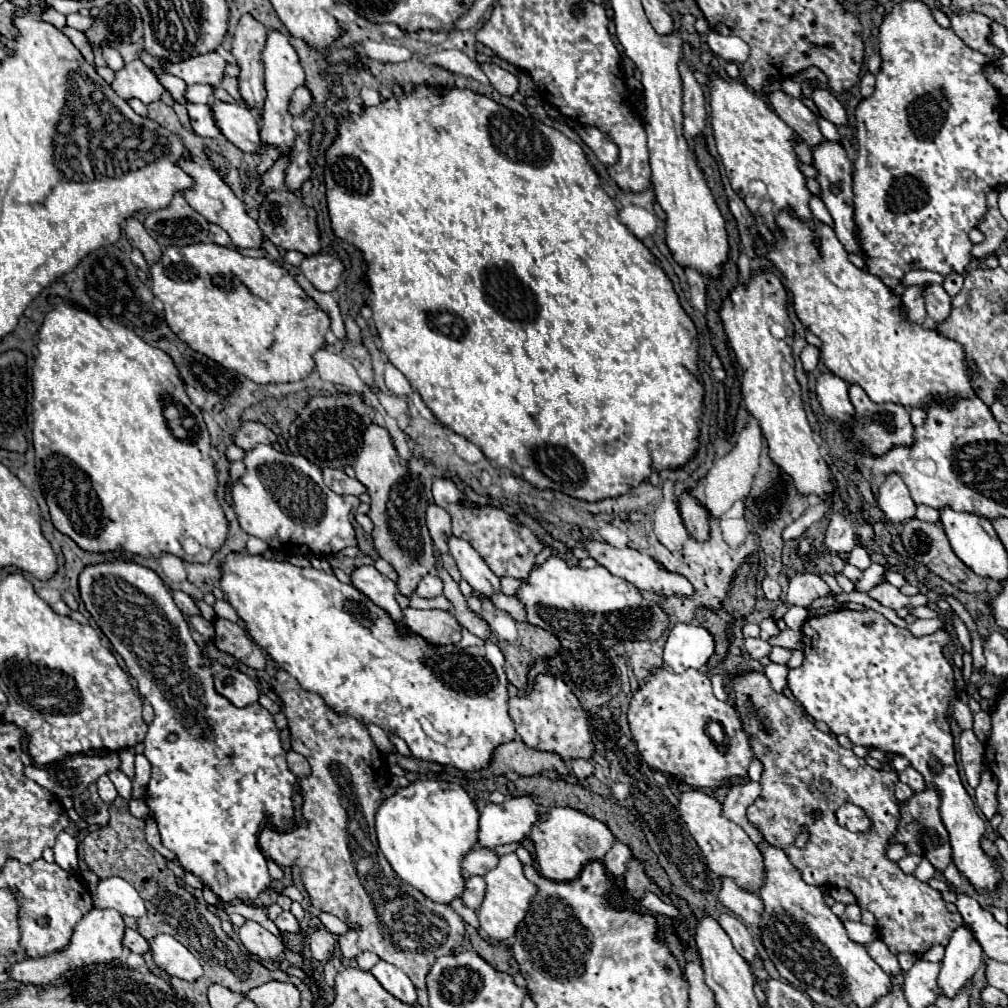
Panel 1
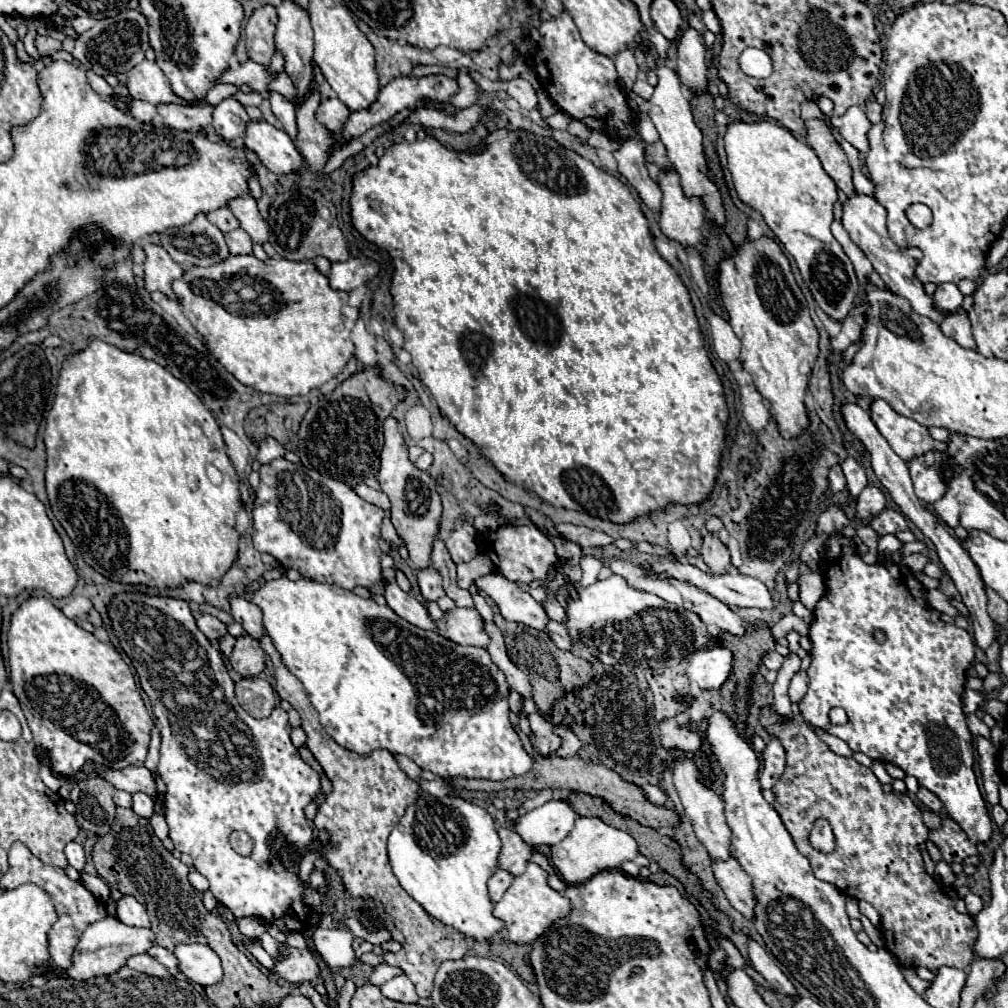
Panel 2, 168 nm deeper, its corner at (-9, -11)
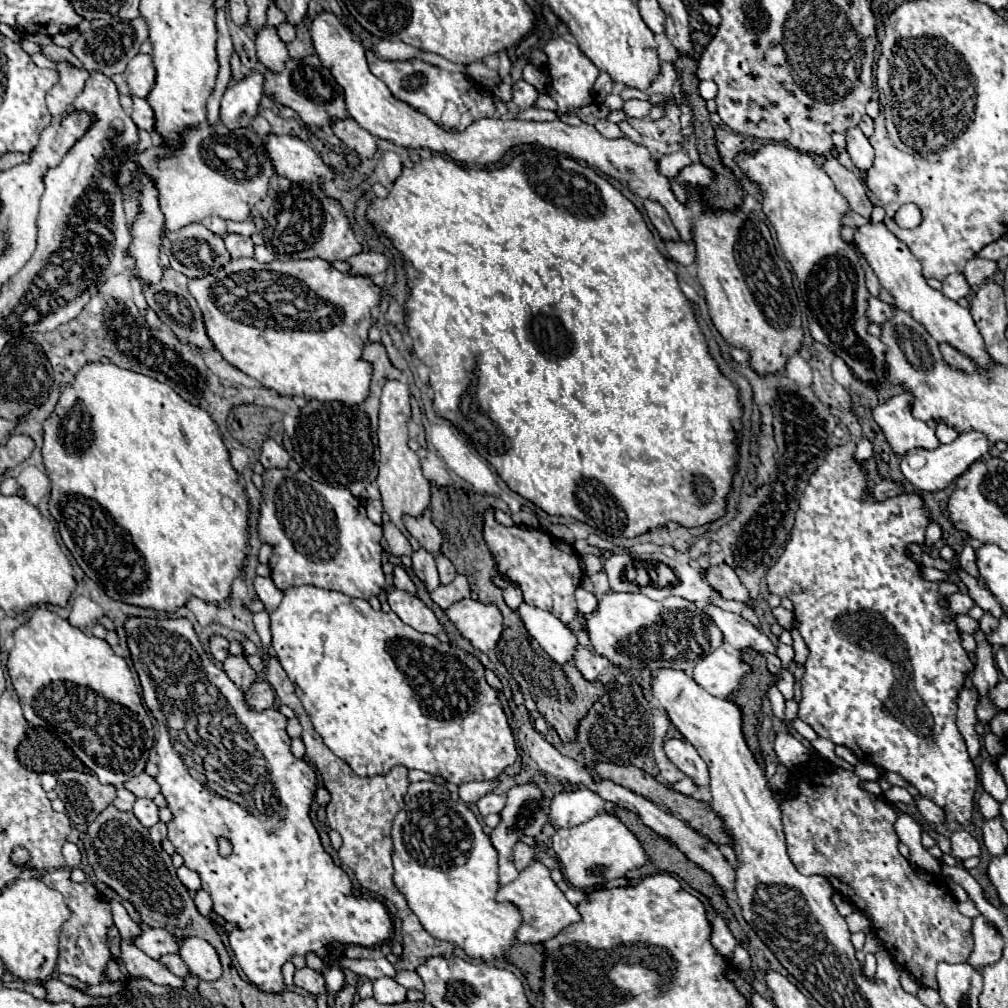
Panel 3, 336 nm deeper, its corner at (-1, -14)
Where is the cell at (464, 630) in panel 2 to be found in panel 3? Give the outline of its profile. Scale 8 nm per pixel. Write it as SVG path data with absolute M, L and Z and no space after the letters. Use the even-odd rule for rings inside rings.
M471 598L461 600L447 610L447 616L459 628L459 632L483 652L493 650L503 632L503 614L491 602L485 604Z

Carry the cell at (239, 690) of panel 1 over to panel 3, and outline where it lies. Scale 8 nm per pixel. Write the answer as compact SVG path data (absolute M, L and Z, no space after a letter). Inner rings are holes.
M255 682L247 692L245 698L249 702L249 706L253 706L255 710L265 710L271 708L275 702L275 690L271 688L269 682Z

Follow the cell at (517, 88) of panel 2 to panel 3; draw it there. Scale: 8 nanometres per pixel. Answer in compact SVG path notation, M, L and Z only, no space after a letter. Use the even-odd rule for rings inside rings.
M525 80L513 84L513 102L515 102L521 110L535 106L537 96L539 96L539 92L537 92L531 84L527 84Z

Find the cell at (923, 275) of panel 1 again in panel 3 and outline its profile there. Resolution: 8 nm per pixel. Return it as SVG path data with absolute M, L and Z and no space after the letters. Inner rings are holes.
M973 258L973 260L969 260L967 266L965 266L965 270L963 270L967 282L969 282L973 288L981 286L981 284L983 284L987 278L991 278L995 272L997 272L997 262L993 262L993 260L983 260L983 258Z

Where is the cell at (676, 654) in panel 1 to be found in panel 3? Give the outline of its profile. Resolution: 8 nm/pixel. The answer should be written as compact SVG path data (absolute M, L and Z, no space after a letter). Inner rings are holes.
M725 648L715 650L693 670L697 684L719 698L729 698L747 674L751 674L751 666L741 660L741 654L727 652Z

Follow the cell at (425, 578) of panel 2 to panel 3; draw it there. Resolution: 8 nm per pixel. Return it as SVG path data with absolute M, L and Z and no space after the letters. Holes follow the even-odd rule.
M419 548L413 556L413 570L419 576L419 580L423 580L425 588L429 592L433 592L439 586L439 574L435 568L435 556L431 552L427 552L425 548Z

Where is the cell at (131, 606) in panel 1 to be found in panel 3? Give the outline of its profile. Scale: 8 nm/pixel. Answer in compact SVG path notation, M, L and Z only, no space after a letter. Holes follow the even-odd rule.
M129 618L127 624L125 624L125 632L127 632L127 644L129 644L129 650L131 650L131 656L133 656L133 664L135 664L135 670L139 674L139 680L141 680L141 686L143 686L143 698L145 698L145 704L147 708L151 710L151 714L157 718L159 724L165 724L161 726L161 736L157 740L157 754L159 754L159 776L155 778L159 784L161 784L161 792L163 796L167 798L167 806L169 810L173 812L173 820L167 824L169 828L169 840L173 842L175 846L175 852L181 854L185 858L185 866L199 872L201 876L201 882L203 882L203 890L207 890L211 894L211 900L213 900L213 910L223 916L227 922L235 924L235 930L231 930L229 934L229 942L231 942L231 948L235 952L235 958L237 962L241 964L243 972L247 974L247 978L257 986L261 988L263 992L283 992L285 990L285 980L283 980L283 964L285 962L291 962L293 956L307 956L307 954L317 954L319 958L325 958L331 950L335 950L337 946L349 946L349 944L355 944L355 946L365 946L365 948L373 948L373 946L379 946L381 942L387 942L393 934L393 922L391 922L391 916L385 908L383 902L375 900L375 898L357 898L353 894L353 884L351 884L351 878L347 876L347 872L343 868L339 868L331 854L323 848L321 840L319 840L319 834L309 818L309 810L311 810L311 802L313 802L313 794L315 794L315 784L317 784L317 778L315 778L315 772L313 768L303 762L303 760L297 760L289 746L291 746L291 738L287 736L285 728L287 728L287 718L279 712L279 710L273 710L273 708L267 708L263 712L257 712L257 710L251 710L245 702L245 694L229 680L229 676L219 668L215 666L211 660L209 660L209 654L203 650L195 630L193 630L193 624L187 620L187 618L175 618L175 620L151 620L151 618ZM263 788L265 790L271 790L273 792L273 800L267 798L267 802L263 802ZM219 836L225 836L231 840L233 844L233 852L231 856L221 856L219 850L217 850L217 840Z

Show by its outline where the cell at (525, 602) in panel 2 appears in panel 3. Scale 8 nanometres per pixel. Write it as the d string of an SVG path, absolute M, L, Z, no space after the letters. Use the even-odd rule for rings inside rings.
M525 602L517 608L517 612L519 612L527 632L541 644L541 648L555 662L559 662L559 664L573 662L579 642L567 624L563 624L559 618L551 616L551 612L529 606Z

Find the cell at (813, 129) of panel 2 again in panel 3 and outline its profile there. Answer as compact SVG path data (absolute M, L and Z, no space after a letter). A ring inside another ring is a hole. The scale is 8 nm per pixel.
M831 156L825 158L823 170L835 182L839 194L851 204L851 210L857 212L857 214L861 214L861 216L865 216L865 218L869 218L871 210L873 210L873 204L871 204L871 200L865 194L863 182L851 170L847 170L845 166L841 166L839 160L835 160Z

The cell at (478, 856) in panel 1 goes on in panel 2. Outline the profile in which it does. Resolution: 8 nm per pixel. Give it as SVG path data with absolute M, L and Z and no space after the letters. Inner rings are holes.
M507 827L499 829L499 837L501 837L499 869L507 869L507 873L511 875L521 875L529 863L533 849L525 841L521 841L521 837L515 831Z

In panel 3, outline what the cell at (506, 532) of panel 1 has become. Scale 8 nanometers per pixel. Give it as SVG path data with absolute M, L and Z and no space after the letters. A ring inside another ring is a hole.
M487 508L483 538L497 560L497 568L501 576L509 578L523 590L523 598L527 604L547 610L553 616L557 616L561 622L569 624L577 614L575 590L581 586L581 580L583 580L577 550L571 544L559 538L555 540L551 534L541 530L533 530L533 528L523 530L521 526L507 528L499 524L493 514L495 510Z

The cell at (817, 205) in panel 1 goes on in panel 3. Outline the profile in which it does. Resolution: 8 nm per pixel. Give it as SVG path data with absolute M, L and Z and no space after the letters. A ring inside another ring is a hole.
M869 298L869 310L867 310L867 318L871 322L885 322L891 318L891 312L893 312L893 306L891 304L885 304L877 298Z

